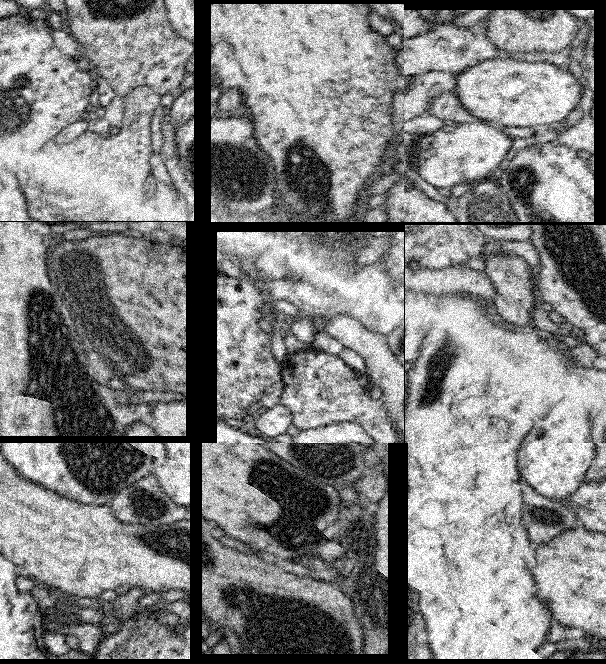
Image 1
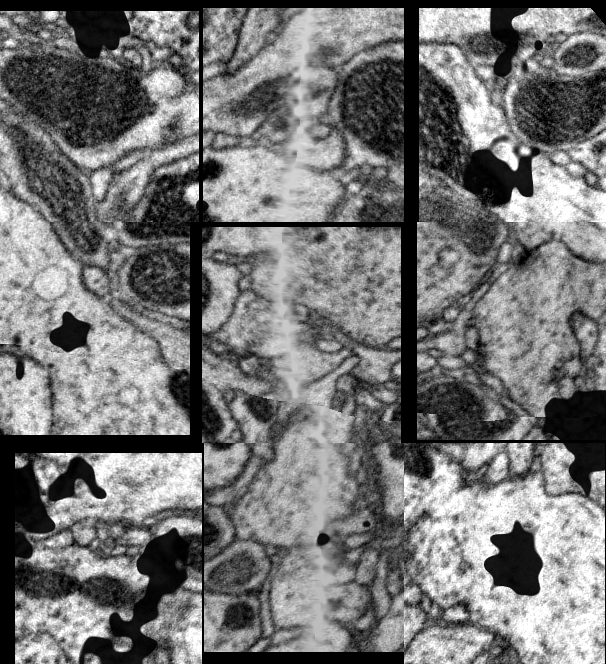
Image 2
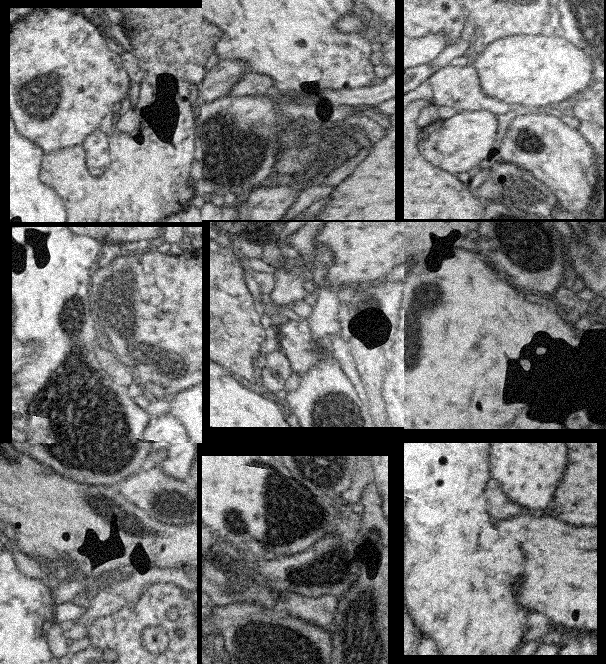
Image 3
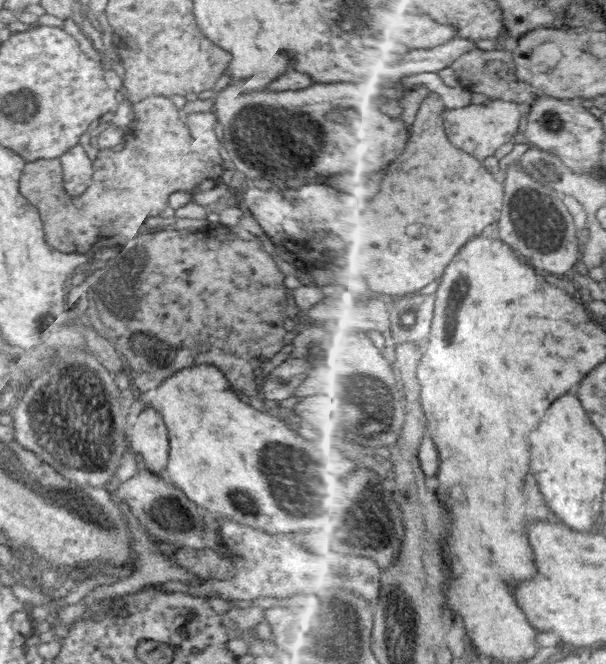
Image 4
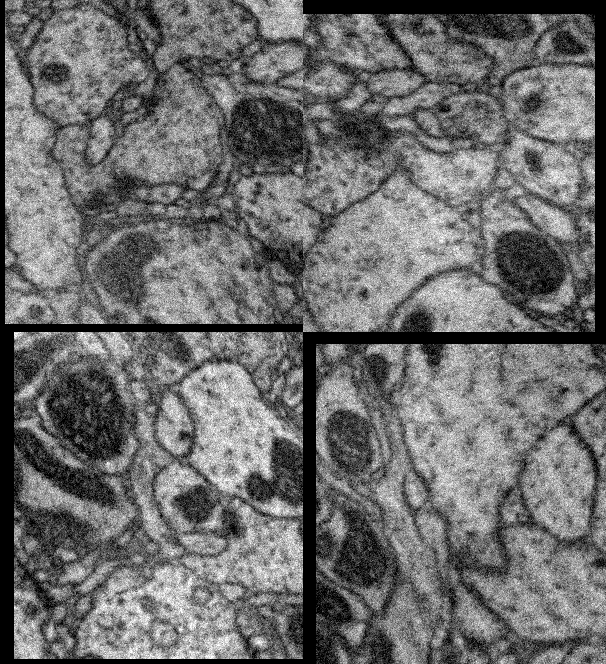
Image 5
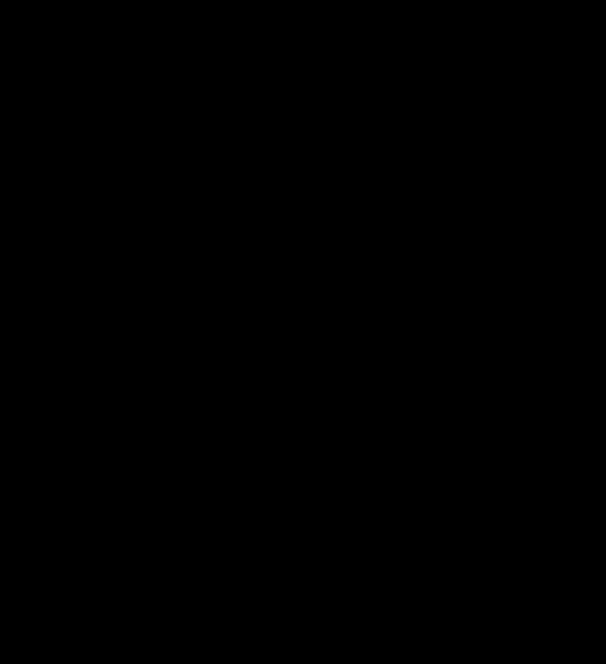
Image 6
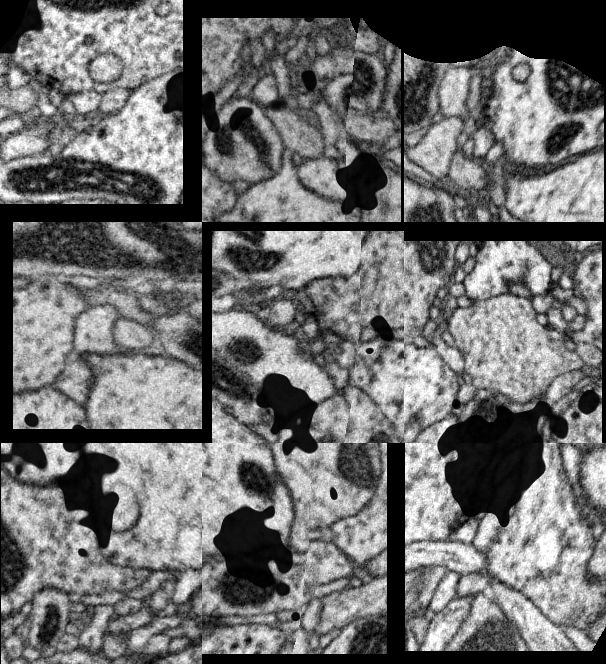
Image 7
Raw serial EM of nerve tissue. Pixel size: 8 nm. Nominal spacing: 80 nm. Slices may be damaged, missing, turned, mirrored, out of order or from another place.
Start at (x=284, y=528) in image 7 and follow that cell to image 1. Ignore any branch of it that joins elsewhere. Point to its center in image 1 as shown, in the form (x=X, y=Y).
(x=478, y=389)

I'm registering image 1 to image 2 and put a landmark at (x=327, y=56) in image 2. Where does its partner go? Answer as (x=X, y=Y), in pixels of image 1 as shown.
(x=109, y=514)

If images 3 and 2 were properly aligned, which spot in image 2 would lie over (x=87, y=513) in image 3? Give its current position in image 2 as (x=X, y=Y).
(x=344, y=34)

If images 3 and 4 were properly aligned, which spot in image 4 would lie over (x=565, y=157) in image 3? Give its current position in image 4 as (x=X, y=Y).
(x=587, y=142)

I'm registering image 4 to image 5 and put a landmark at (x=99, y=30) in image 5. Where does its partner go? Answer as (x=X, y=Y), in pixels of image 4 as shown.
(x=65, y=57)

